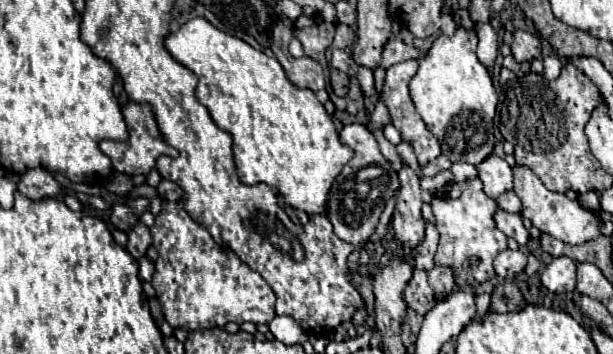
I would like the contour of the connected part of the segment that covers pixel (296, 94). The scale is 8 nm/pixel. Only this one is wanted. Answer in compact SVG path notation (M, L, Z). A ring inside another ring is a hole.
M195 17L183 23L175 33L169 33L165 37L165 47L177 63L197 75L199 83L195 97L209 109L215 125L233 137L233 157L239 179L245 185L267 183L269 187L275 187L285 197L285 203L305 211L307 215L325 213L329 187L341 173L341 167L353 157L353 151L349 151L349 147L339 141L335 125L315 93L295 87L285 77L285 71L275 57L253 49L249 43L225 31L219 31L203 17Z

